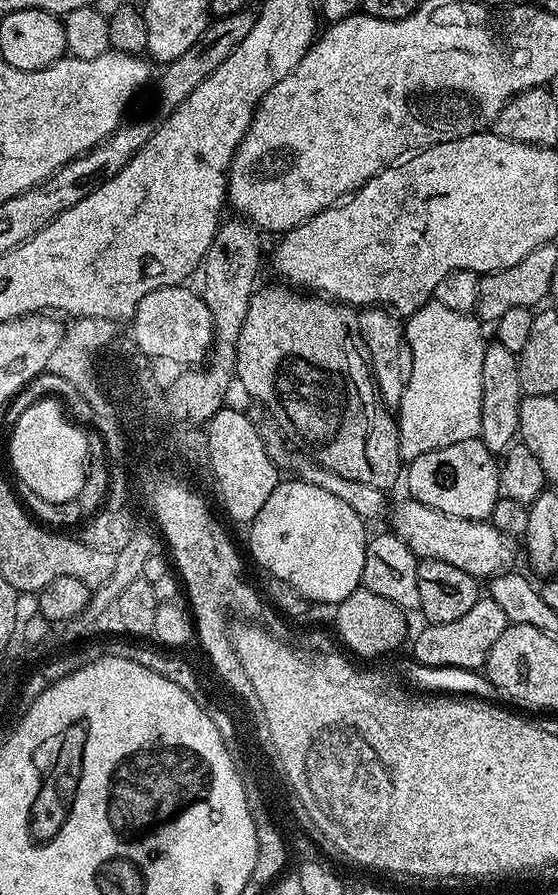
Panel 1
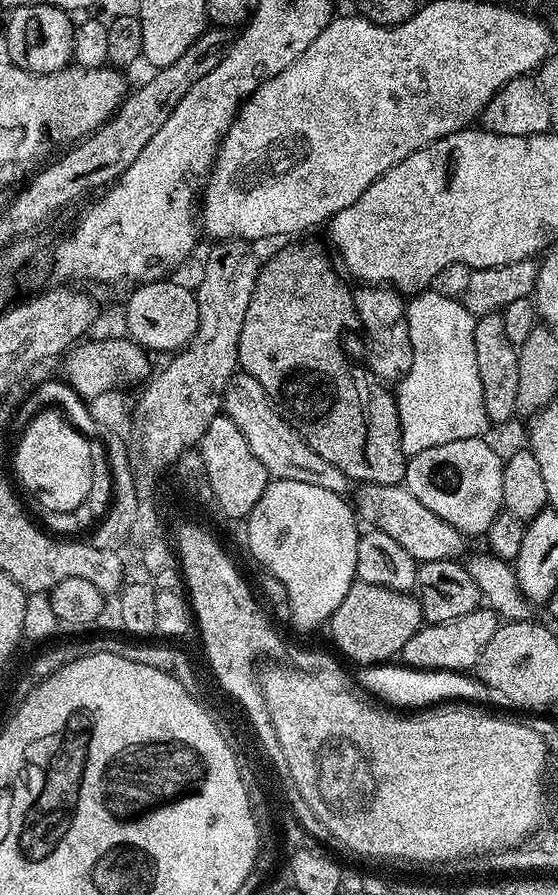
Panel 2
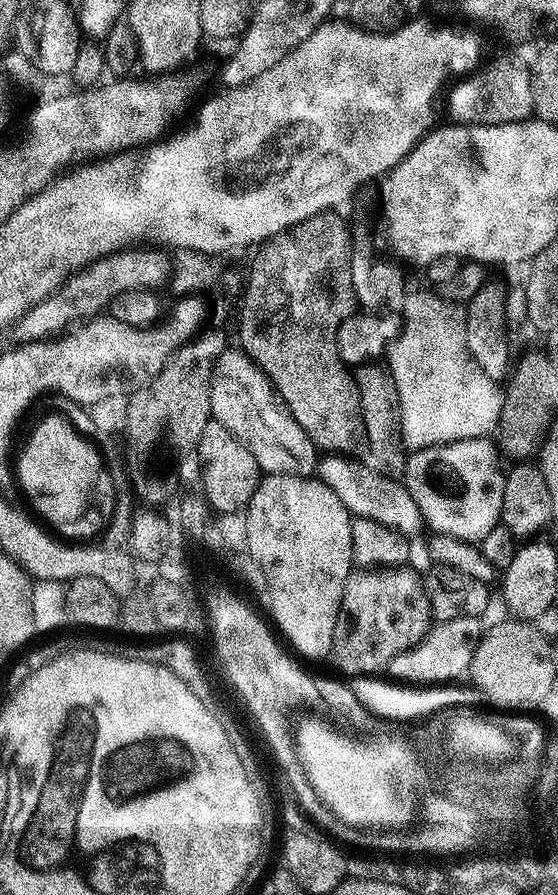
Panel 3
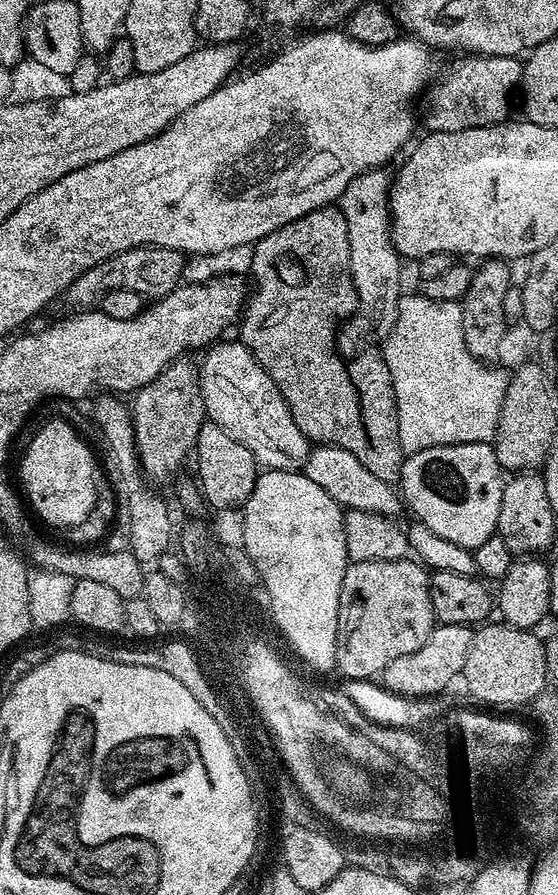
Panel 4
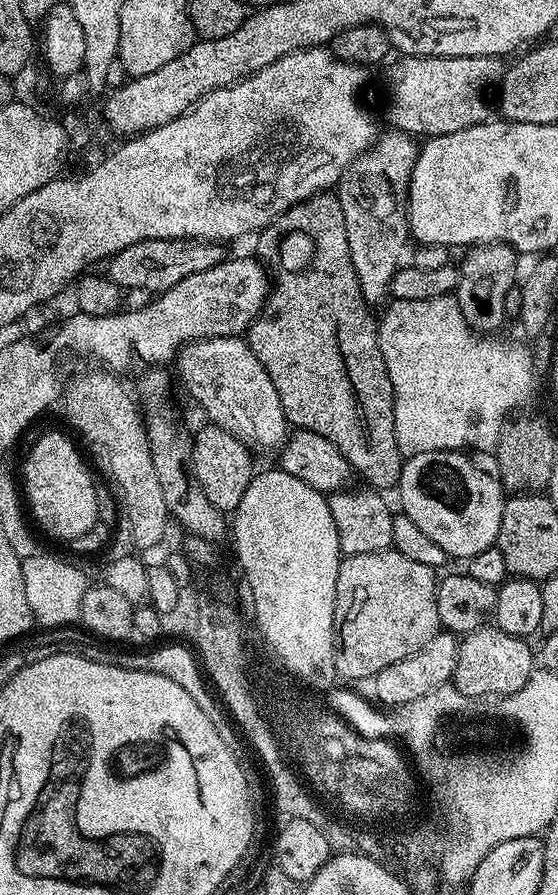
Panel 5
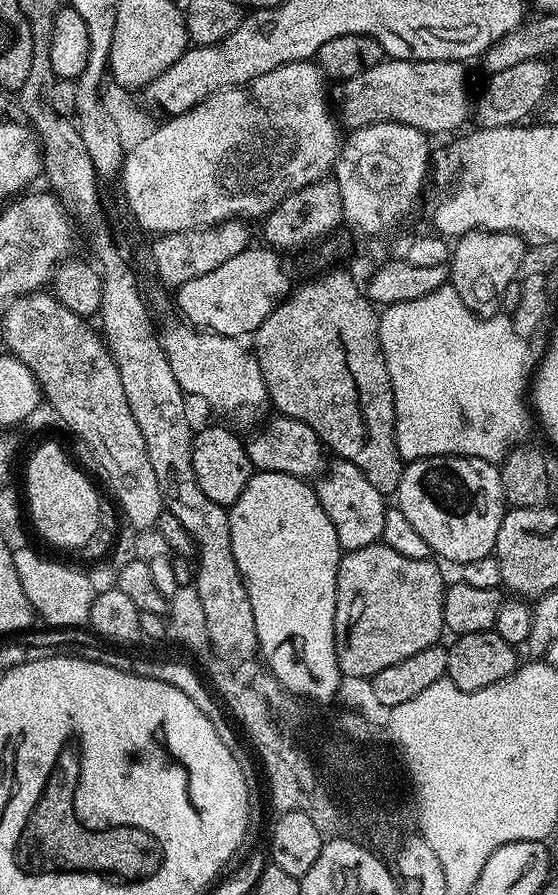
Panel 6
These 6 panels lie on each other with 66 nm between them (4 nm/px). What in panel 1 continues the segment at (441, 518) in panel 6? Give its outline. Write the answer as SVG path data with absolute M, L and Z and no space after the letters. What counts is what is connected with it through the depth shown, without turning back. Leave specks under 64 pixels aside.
M467 440L454 442L454 446L442 446L442 450L430 450L418 459L411 461L406 468L406 480L411 499L422 502L434 510L442 510L442 514L454 514L454 518L470 518L471 520L488 520L494 506L501 500L500 466L497 457L485 446L483 440Z

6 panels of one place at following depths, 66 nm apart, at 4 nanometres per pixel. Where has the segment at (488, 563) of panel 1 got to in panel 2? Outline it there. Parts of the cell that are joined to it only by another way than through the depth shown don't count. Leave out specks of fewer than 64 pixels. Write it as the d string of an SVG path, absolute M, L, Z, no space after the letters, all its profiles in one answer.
M364 482L355 489L354 508L359 519L364 520L375 531L390 534L406 554L410 554L418 562L425 560L455 560L463 557L465 533L460 532L450 522L438 518L434 510L426 510L418 498L403 483L374 484Z

